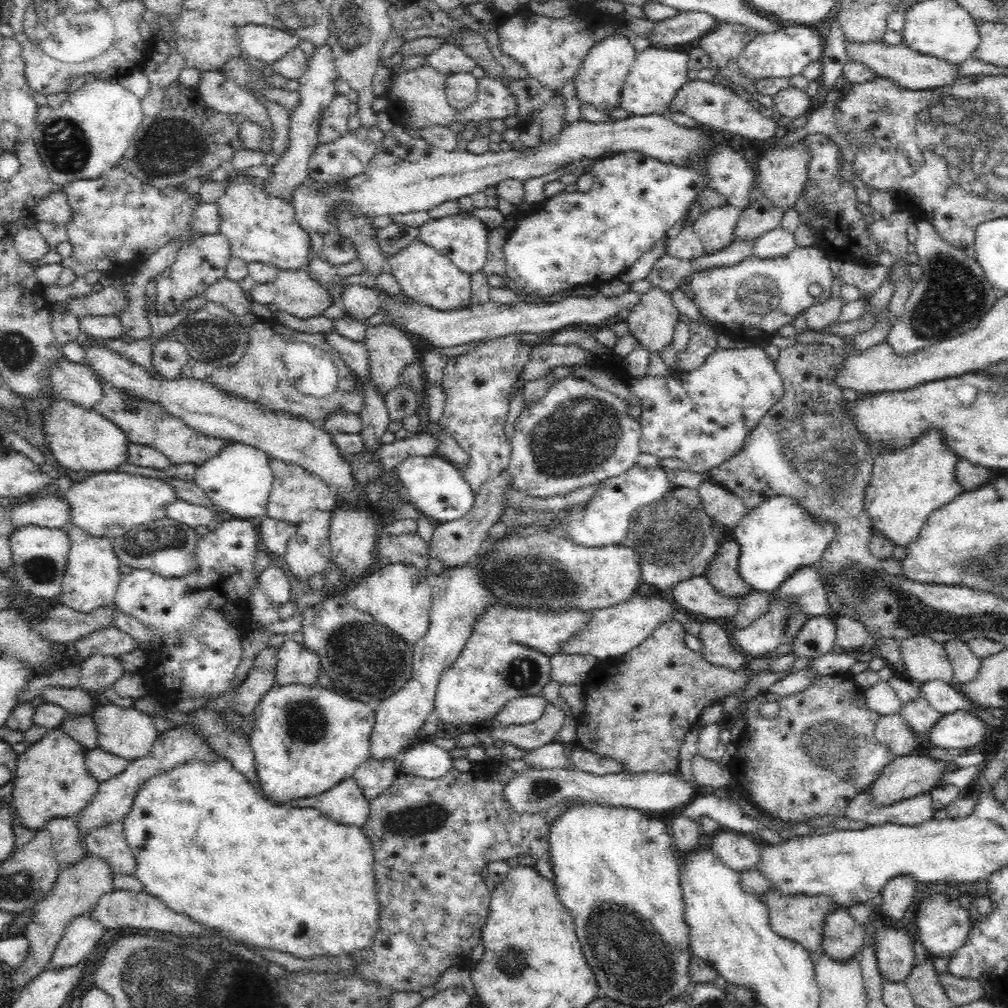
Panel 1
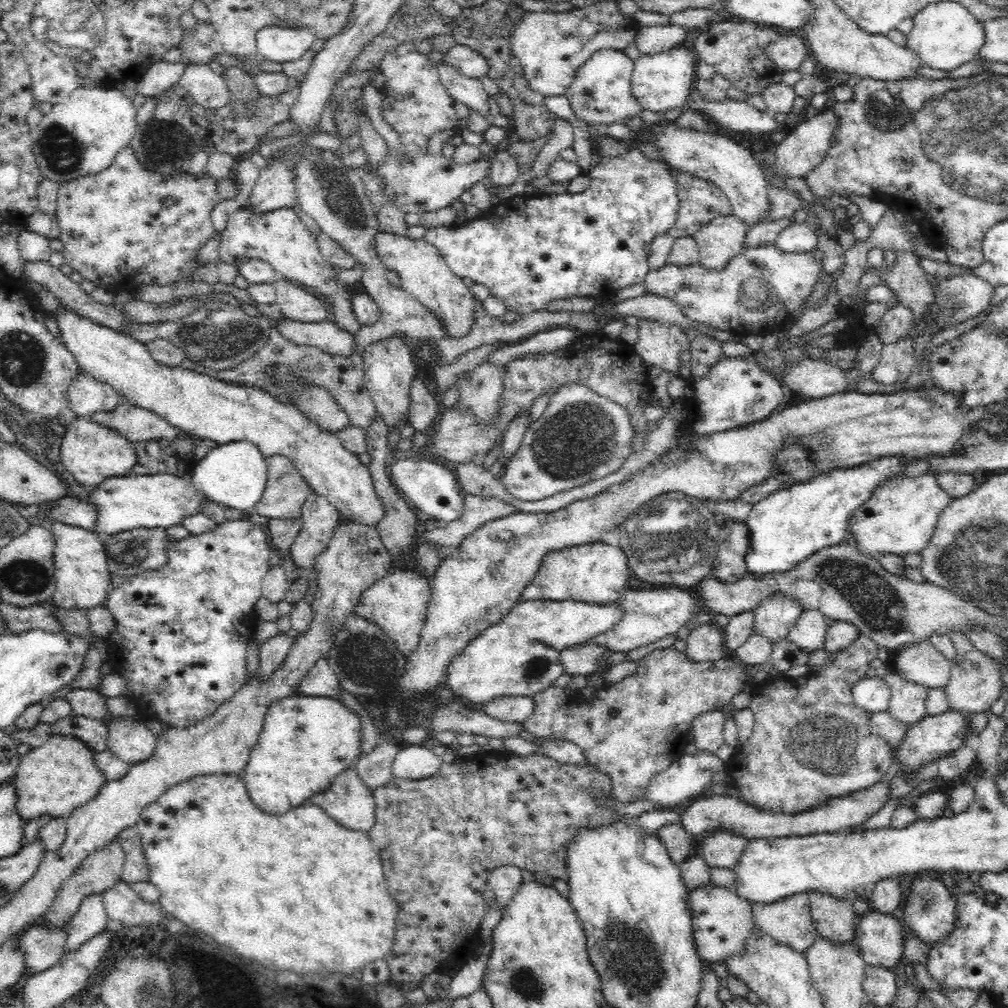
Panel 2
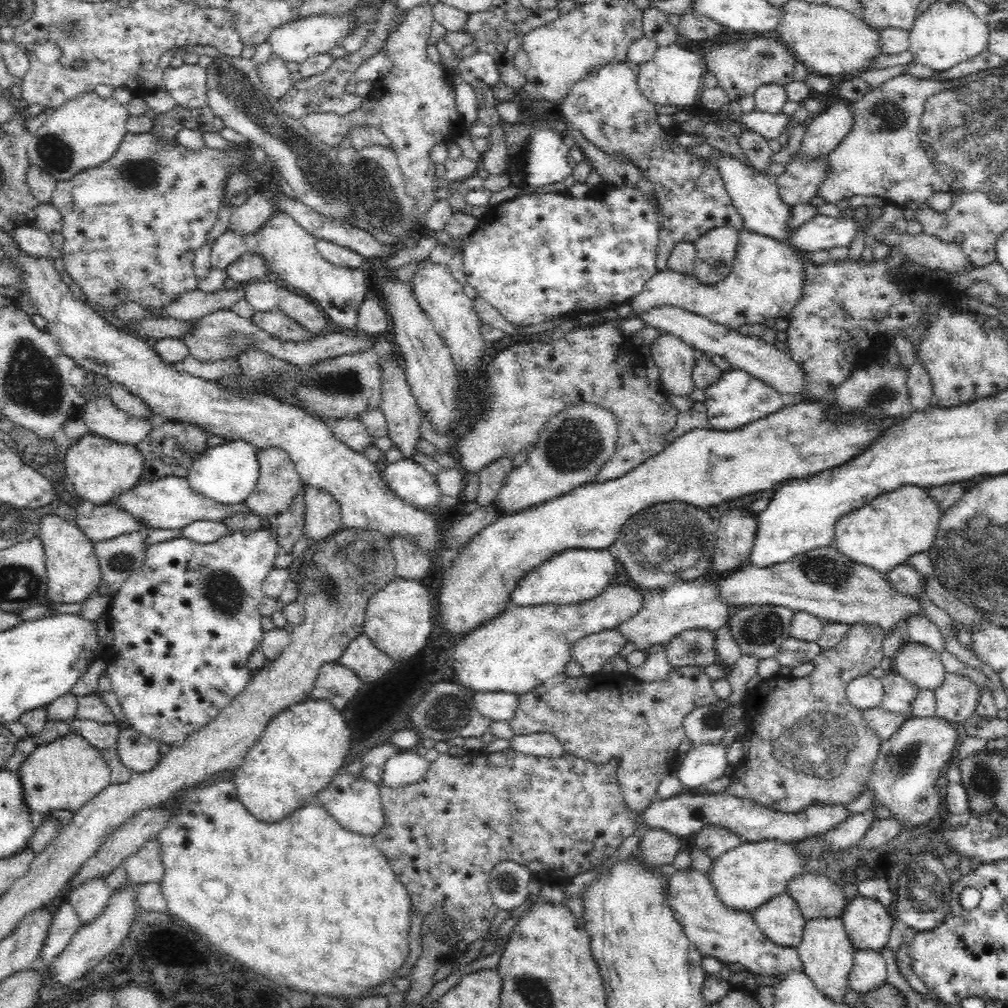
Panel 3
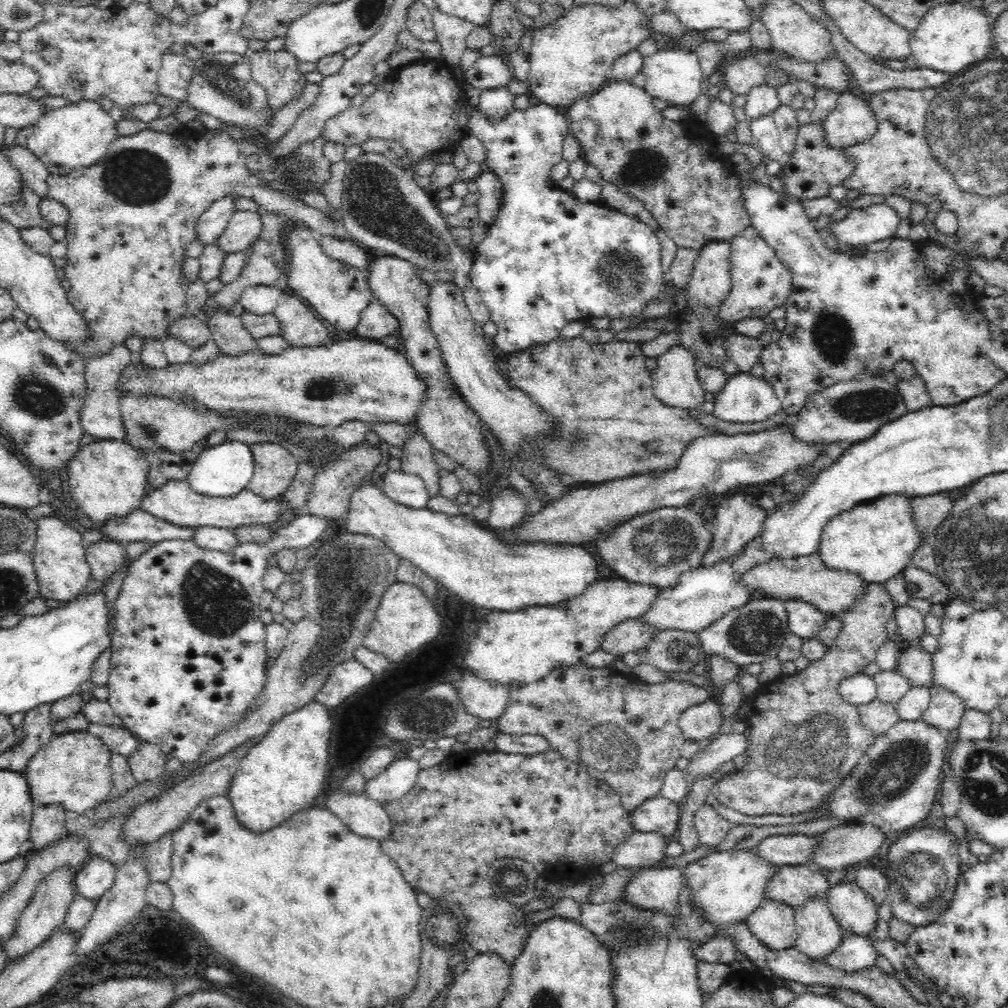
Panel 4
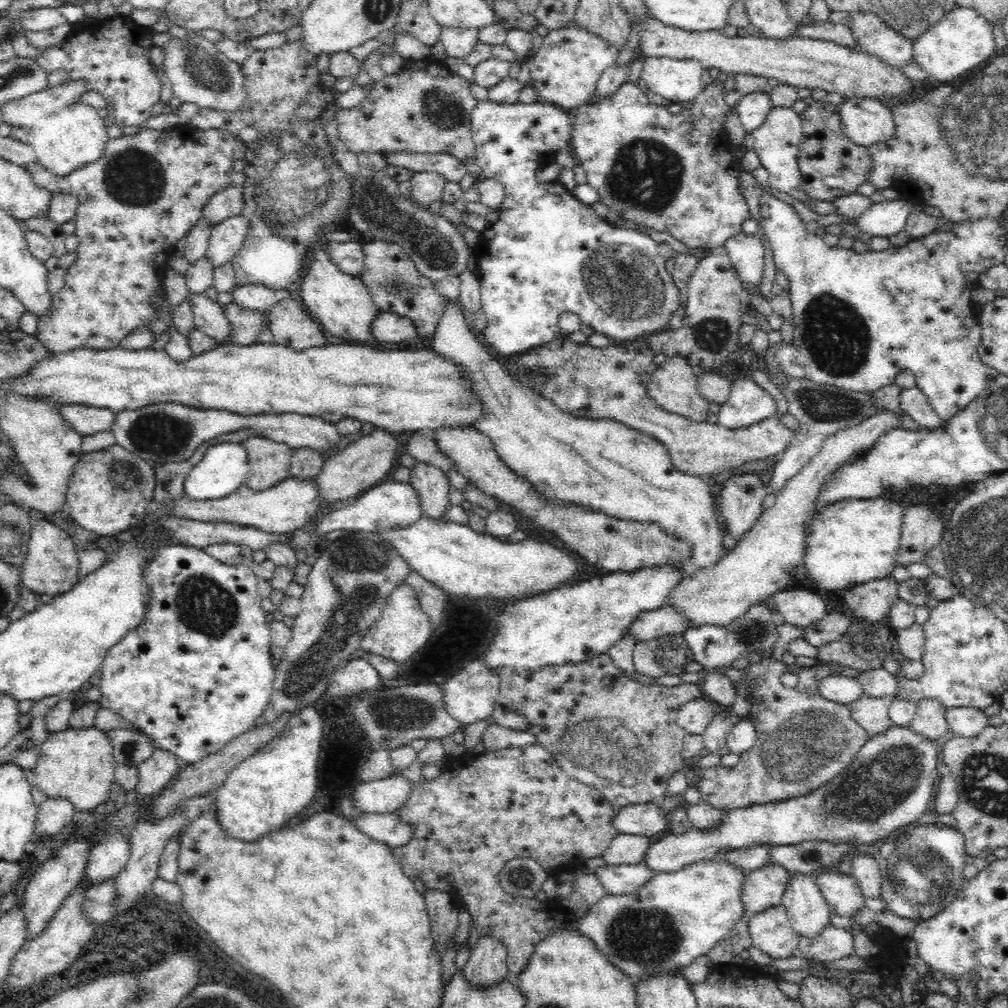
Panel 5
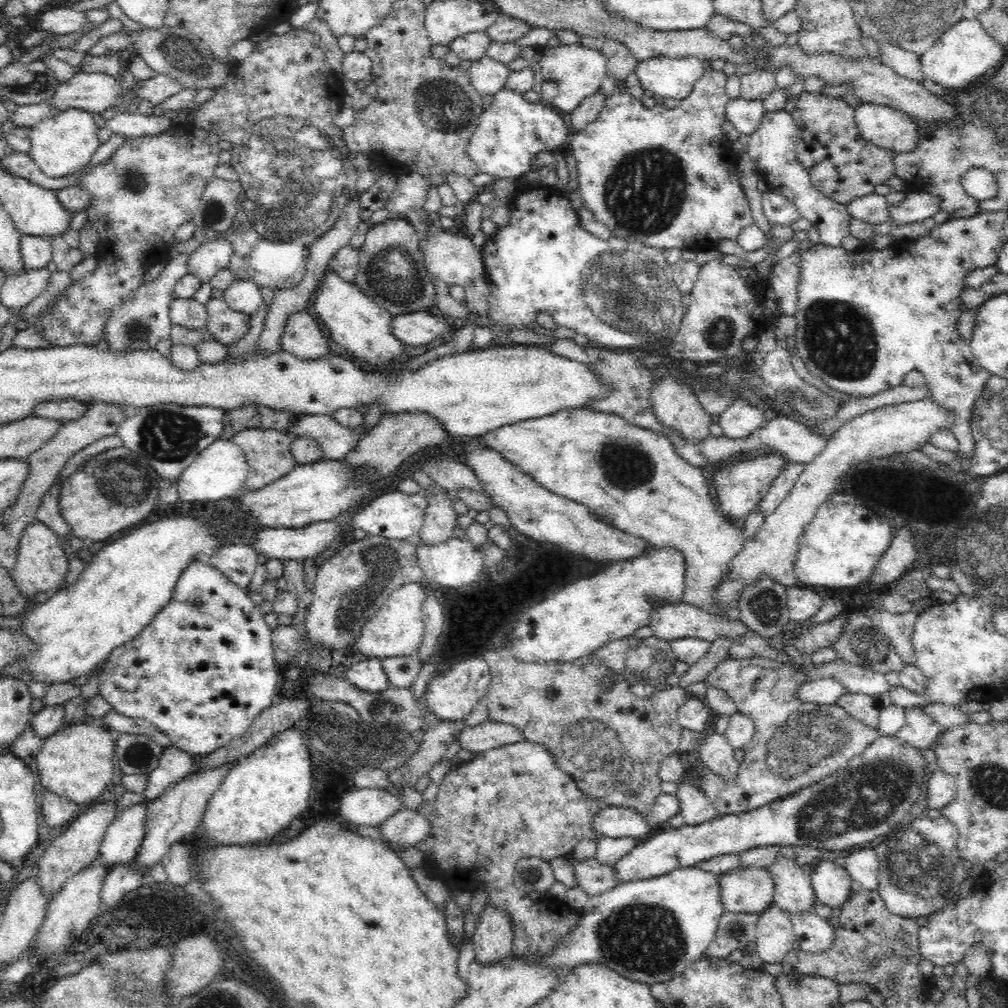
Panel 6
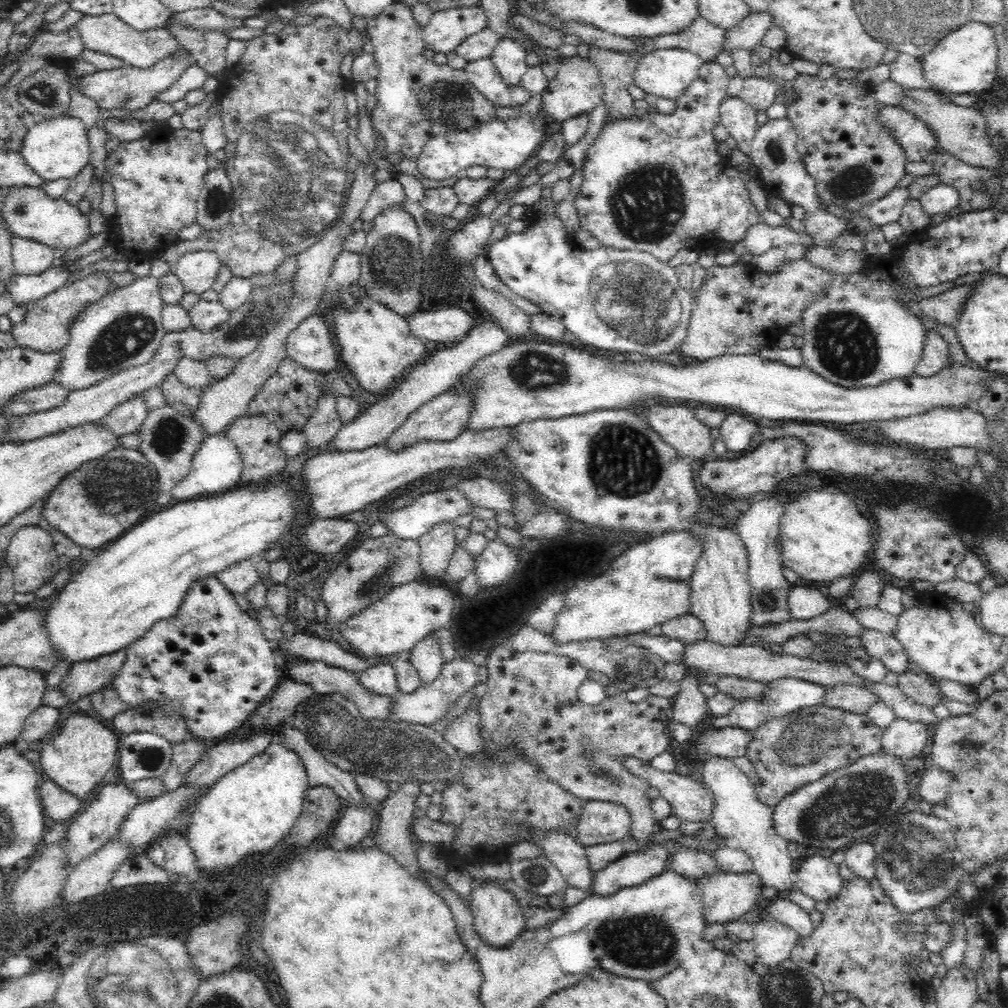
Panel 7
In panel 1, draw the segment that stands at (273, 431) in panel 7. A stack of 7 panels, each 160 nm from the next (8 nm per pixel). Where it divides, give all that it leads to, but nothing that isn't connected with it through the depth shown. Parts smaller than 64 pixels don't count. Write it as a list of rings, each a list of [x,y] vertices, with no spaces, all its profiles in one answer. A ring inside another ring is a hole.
[[[272,459],[269,463],[273,472],[273,486],[267,498],[265,515],[269,518],[288,522],[295,525],[300,521],[301,515],[308,510],[332,512],[334,506],[339,504],[336,493],[308,471],[300,466]]]

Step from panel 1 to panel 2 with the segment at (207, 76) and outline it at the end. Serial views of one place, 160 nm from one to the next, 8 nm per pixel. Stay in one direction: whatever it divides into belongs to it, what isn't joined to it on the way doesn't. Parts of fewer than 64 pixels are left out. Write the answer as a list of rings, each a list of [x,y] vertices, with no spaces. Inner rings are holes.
[[[199,62],[186,65],[175,86],[186,91],[194,103],[204,109],[220,109],[230,101],[224,79],[208,65]]]

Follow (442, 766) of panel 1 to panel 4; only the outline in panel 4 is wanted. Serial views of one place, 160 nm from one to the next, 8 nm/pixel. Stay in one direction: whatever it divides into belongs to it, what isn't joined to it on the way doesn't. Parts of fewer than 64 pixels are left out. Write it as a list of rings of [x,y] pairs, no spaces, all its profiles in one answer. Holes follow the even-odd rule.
[[[408,756],[396,758],[384,772],[366,781],[364,793],[384,807],[386,803],[401,799],[414,788],[418,772],[420,766],[417,760]]]

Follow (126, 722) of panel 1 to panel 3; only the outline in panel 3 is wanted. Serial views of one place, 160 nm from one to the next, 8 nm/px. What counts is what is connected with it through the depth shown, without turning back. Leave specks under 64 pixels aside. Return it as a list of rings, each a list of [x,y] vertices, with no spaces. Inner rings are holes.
[[[122,727],[118,736],[117,753],[122,764],[132,772],[145,773],[161,759],[159,743],[132,728]]]

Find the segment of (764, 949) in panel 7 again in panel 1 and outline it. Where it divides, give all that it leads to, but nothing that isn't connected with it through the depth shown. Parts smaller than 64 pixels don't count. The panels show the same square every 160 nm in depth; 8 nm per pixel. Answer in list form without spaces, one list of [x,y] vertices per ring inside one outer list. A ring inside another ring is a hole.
[[[768,889],[765,893],[758,895],[758,898],[766,905],[766,911],[768,911],[769,916],[769,926],[776,935],[799,942],[809,953],[814,953],[821,949],[823,919],[826,918],[826,910],[838,907],[838,904],[832,901],[832,898],[822,894],[780,894],[778,891],[772,889]]]

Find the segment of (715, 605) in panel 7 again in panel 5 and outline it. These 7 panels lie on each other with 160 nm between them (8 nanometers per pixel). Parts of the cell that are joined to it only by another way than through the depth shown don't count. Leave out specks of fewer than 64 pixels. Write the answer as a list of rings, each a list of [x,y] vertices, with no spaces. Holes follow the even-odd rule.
[[[448,299],[438,326],[432,336],[432,348],[455,364],[467,370],[473,382],[473,394],[483,402],[483,414],[473,428],[488,436],[498,457],[510,471],[528,481],[542,498],[550,502],[571,502],[571,504],[590,508],[596,513],[627,522],[659,524],[663,531],[690,546],[690,556],[682,560],[681,570],[684,577],[691,577],[701,570],[713,567],[724,555],[728,554],[723,546],[725,533],[722,532],[716,512],[714,498],[708,488],[708,480],[699,475],[678,471],[666,446],[652,439],[648,434],[637,432],[617,420],[580,418],[570,412],[563,412],[554,402],[526,388],[520,381],[514,381],[508,371],[496,361],[483,340],[472,332],[464,322],[464,315],[452,299]]]

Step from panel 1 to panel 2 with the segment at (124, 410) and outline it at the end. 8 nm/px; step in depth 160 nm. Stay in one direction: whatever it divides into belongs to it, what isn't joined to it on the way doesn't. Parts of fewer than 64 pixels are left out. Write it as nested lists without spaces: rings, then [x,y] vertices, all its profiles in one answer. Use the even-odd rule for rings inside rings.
[[[125,401],[111,411],[98,411],[88,415],[95,423],[110,427],[124,435],[130,443],[167,440],[172,442],[178,434],[186,432],[170,425],[166,419],[154,415],[152,411]]]

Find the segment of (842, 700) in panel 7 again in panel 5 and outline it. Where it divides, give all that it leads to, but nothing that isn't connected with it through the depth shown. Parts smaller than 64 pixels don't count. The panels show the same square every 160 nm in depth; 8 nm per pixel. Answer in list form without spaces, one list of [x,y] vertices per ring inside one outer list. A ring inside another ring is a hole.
[[[862,694],[847,706],[854,721],[862,726],[870,737],[874,737],[891,728],[888,710],[893,699],[892,696],[872,698]]]

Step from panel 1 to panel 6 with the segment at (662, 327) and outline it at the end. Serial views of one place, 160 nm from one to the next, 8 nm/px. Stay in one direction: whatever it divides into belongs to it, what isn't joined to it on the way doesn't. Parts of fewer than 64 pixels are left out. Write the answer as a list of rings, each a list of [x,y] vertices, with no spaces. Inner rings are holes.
[[[674,376],[662,378],[660,382],[652,384],[650,393],[651,405],[653,406],[654,415],[666,429],[672,429],[672,433],[678,434],[679,438],[687,444],[698,444],[704,442],[710,435],[710,415],[700,406],[699,400],[692,394],[686,382],[676,380]]]

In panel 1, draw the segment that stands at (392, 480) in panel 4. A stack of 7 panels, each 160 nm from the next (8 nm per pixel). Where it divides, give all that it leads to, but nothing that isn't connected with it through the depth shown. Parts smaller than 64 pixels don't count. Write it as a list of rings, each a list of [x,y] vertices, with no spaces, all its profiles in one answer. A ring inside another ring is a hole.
[[[441,456],[406,458],[397,467],[396,474],[408,491],[408,502],[435,523],[446,523],[466,517],[473,508],[475,496],[461,472]]]

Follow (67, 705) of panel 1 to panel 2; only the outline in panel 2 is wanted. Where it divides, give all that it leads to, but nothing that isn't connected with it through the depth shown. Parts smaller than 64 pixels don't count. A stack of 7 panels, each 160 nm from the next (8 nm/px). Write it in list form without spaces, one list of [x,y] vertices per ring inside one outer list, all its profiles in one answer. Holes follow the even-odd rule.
[[[74,689],[65,699],[71,704],[72,715],[104,721],[109,716],[107,704],[96,689]]]

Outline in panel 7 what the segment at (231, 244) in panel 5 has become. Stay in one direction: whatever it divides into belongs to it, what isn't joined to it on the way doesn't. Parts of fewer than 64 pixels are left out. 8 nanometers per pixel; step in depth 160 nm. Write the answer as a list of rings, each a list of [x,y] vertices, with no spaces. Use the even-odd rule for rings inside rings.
[[[188,252],[176,260],[171,272],[182,283],[184,292],[199,296],[214,284],[221,265],[216,254]]]

